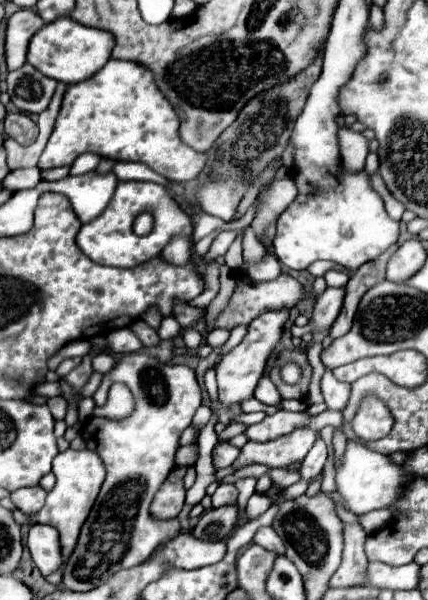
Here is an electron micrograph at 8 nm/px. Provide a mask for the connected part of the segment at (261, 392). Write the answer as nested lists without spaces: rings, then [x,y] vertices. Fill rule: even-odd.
[[[266,374],[258,382],[258,386],[254,390],[254,398],[260,400],[260,402],[264,402],[264,404],[278,404],[280,402],[278,390],[276,390],[276,386],[272,384],[272,380]]]

